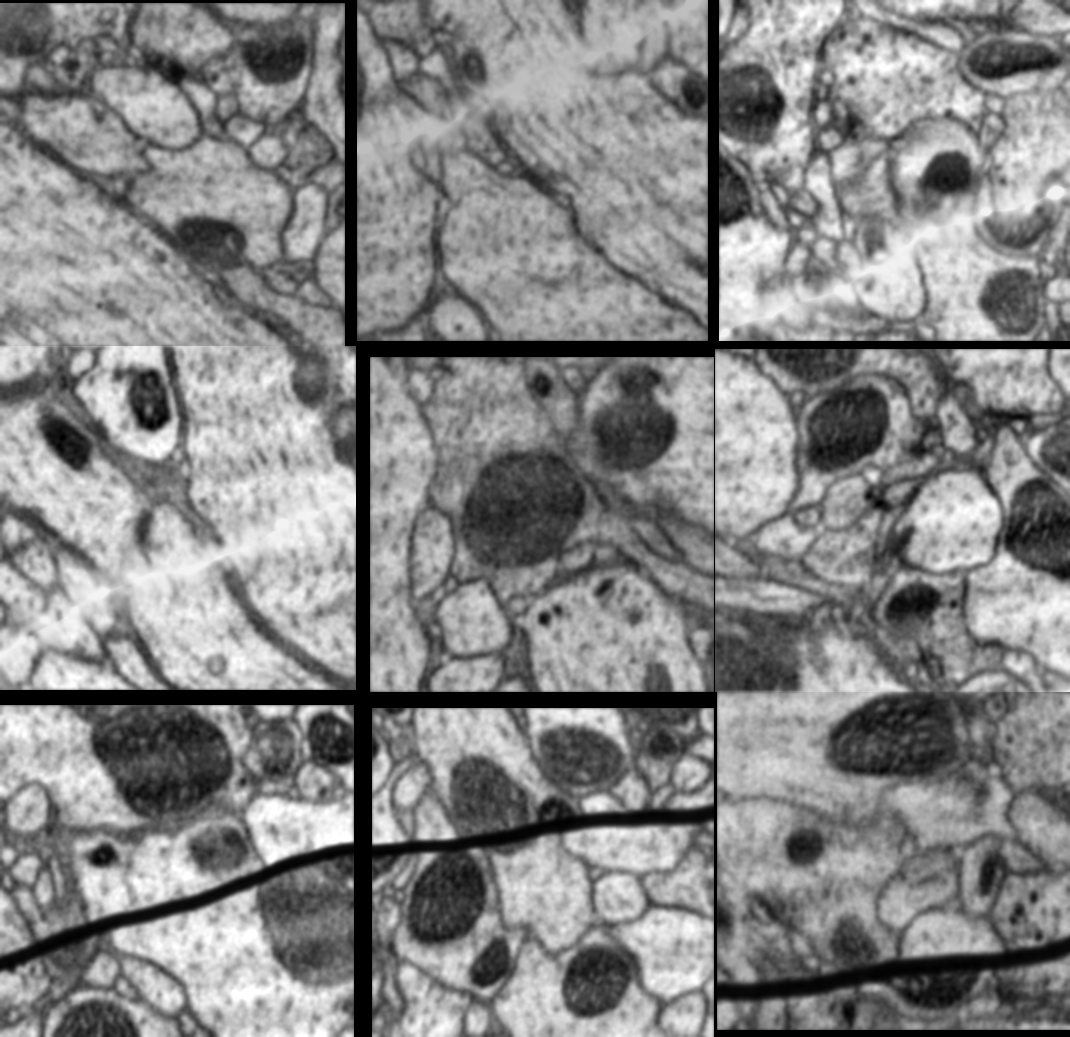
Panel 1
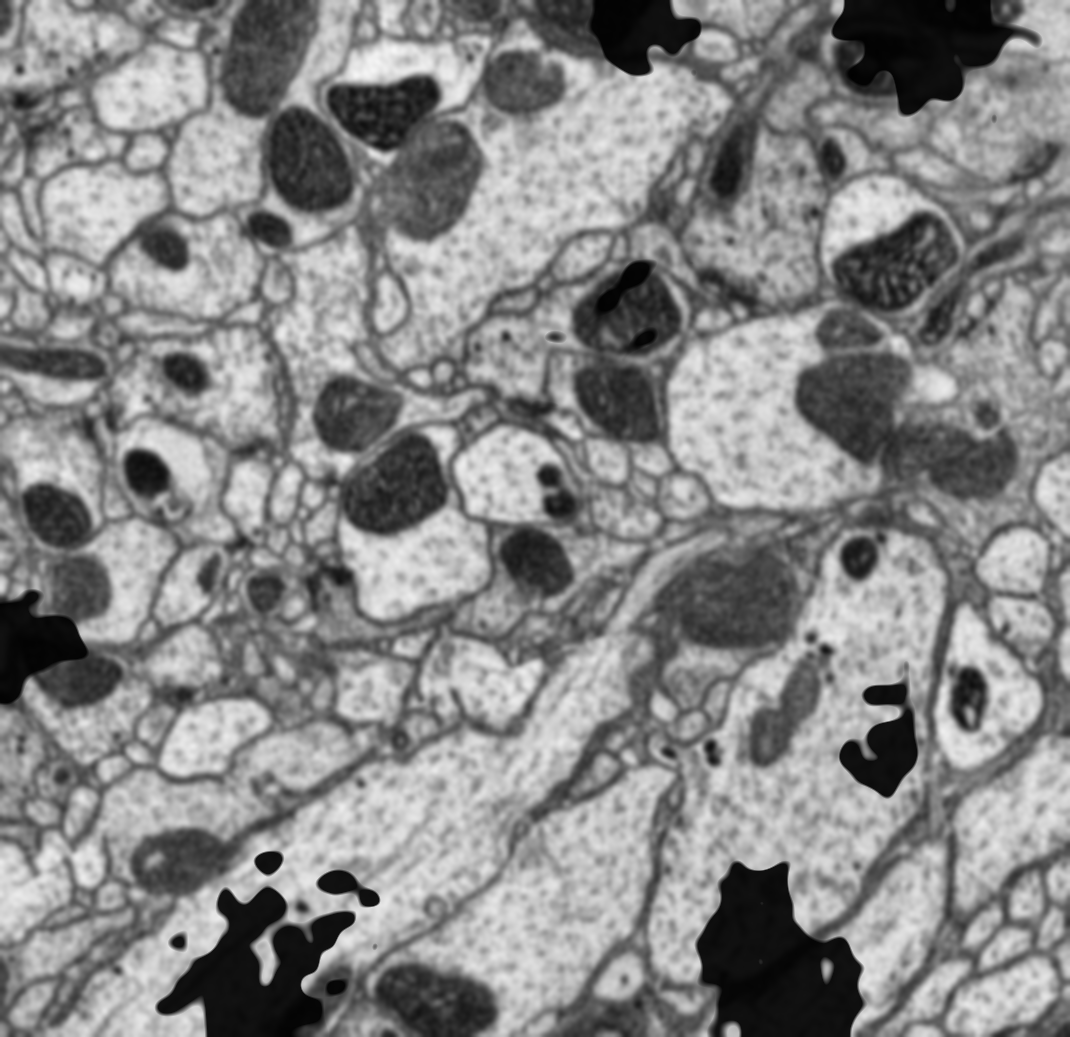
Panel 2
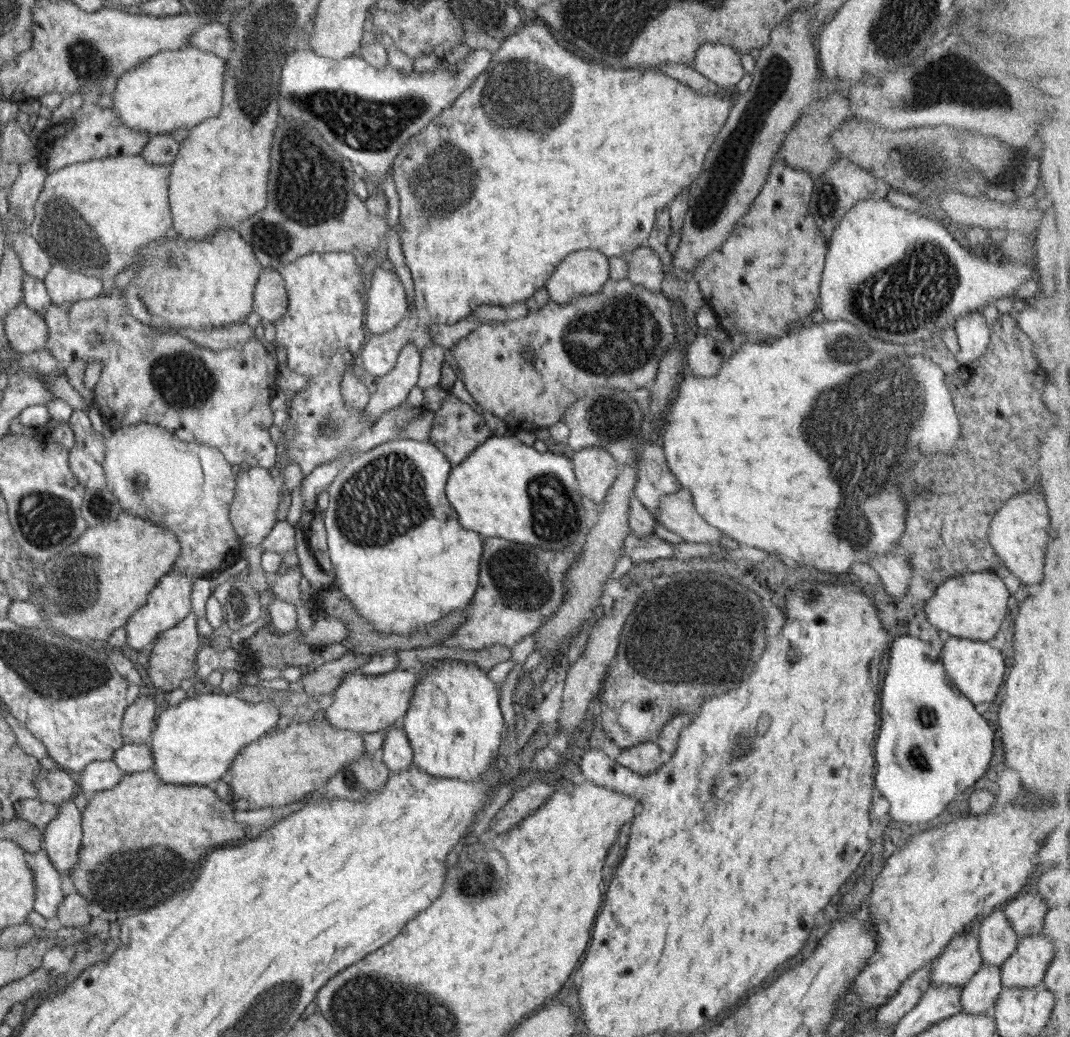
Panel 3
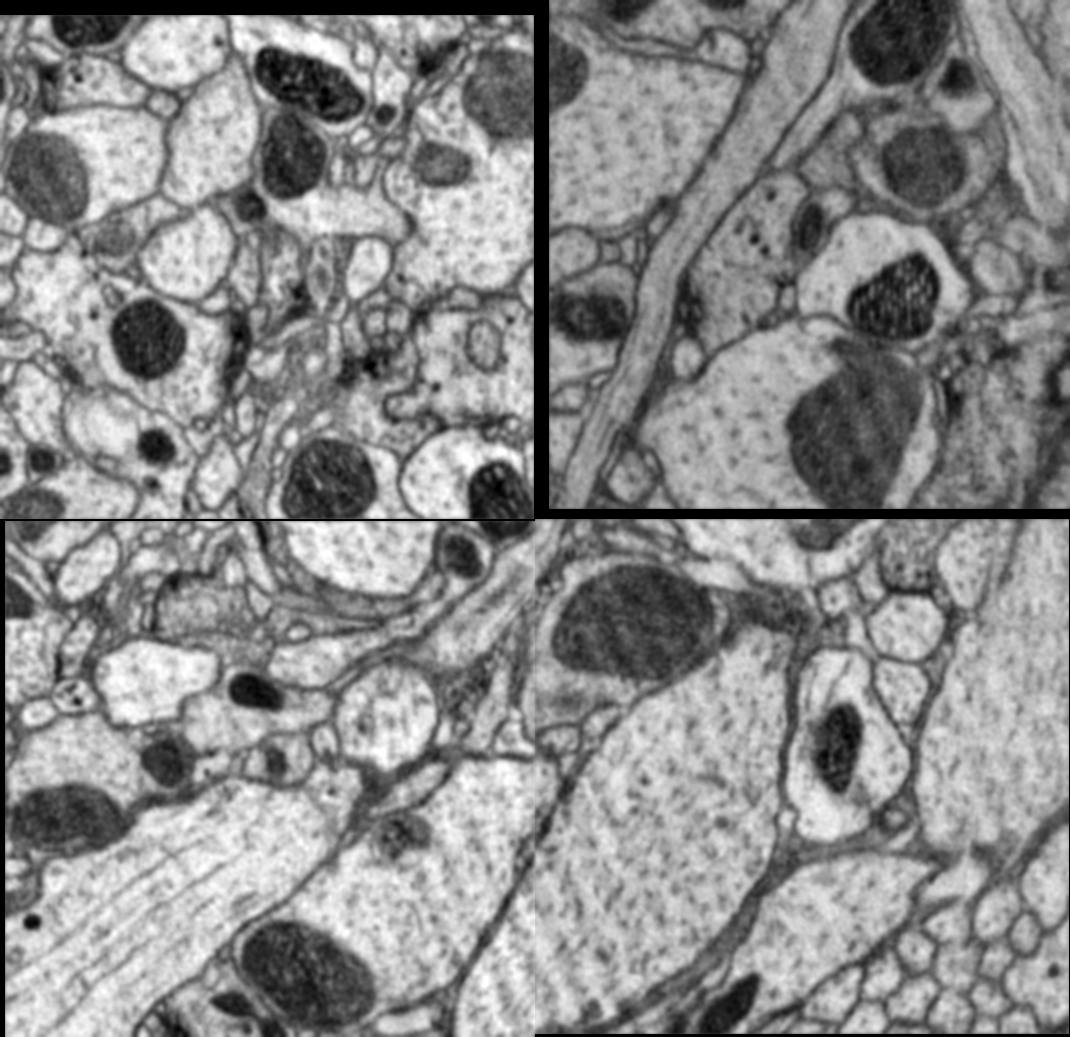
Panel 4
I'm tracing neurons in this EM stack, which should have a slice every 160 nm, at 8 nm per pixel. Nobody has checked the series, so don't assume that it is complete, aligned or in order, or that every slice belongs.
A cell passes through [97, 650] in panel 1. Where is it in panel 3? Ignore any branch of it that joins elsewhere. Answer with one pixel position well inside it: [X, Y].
[939, 1002]

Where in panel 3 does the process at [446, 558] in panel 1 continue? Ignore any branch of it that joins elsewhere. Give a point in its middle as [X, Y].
[1020, 533]

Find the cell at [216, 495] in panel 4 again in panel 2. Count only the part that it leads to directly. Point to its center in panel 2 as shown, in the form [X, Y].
[246, 499]

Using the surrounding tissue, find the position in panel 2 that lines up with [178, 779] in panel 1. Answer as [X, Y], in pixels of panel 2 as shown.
[556, 16]

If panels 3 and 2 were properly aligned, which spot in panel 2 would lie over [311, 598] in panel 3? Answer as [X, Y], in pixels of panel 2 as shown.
[333, 590]

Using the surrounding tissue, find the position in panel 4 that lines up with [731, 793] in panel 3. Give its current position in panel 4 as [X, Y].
[641, 782]

